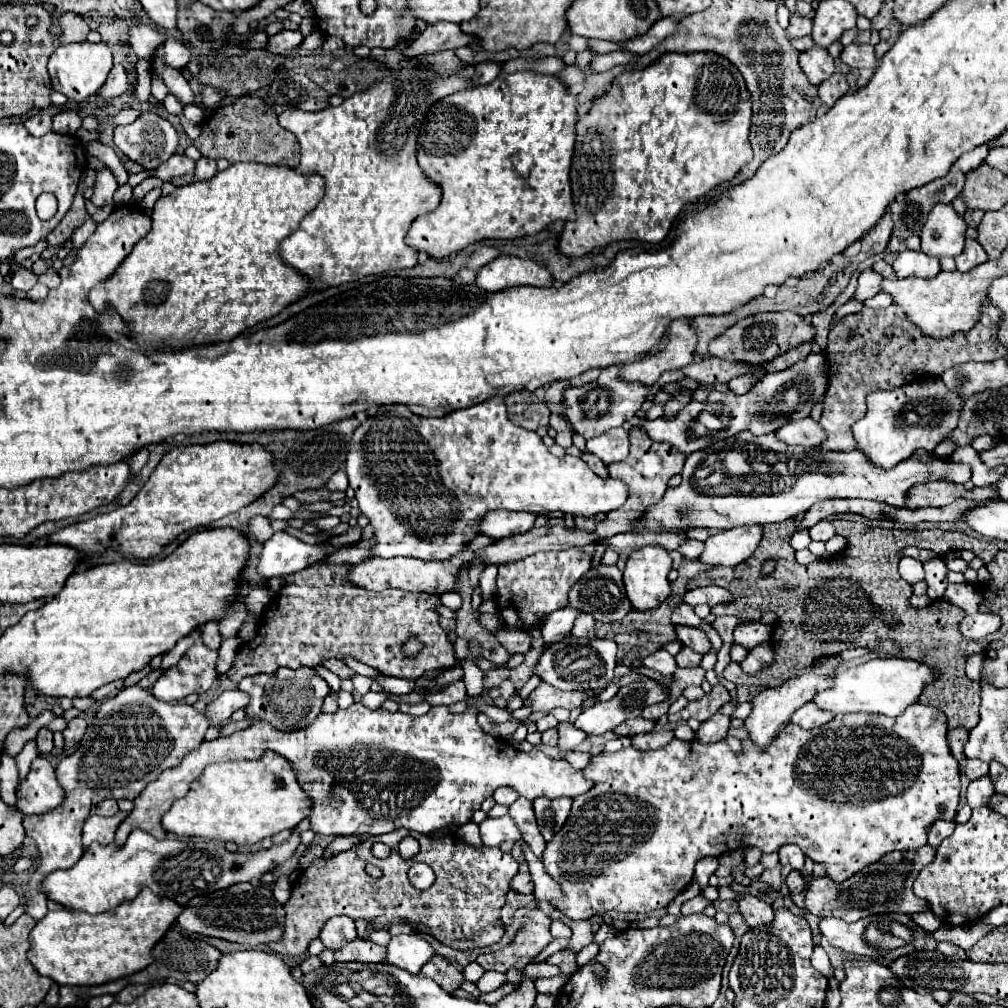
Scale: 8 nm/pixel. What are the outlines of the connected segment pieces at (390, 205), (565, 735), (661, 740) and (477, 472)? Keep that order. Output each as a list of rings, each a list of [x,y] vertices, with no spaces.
[[[406,46],[388,48],[384,60],[386,76],[380,82],[374,82],[368,90],[344,98],[340,106],[328,106],[320,112],[288,108],[278,116],[280,126],[290,130],[300,142],[300,172],[316,172],[326,180],[324,198],[302,218],[298,230],[282,242],[280,250],[282,260],[298,272],[310,276],[316,290],[354,282],[370,274],[416,266],[418,250],[412,250],[404,238],[418,216],[432,212],[440,204],[440,186],[430,182],[418,166],[416,140],[430,106],[454,92],[460,92],[462,88],[470,88],[472,76],[464,74],[468,66],[452,50],[414,58],[406,58],[404,50]]]
[[[560,722],[558,724],[558,736],[560,736],[558,738],[558,748],[562,752],[576,750],[584,742],[584,738],[586,738],[586,734],[582,734],[582,730],[576,730],[572,726],[572,722]]]
[[[656,730],[656,732],[632,736],[632,746],[638,750],[658,750],[658,748],[668,746],[672,740],[674,740],[672,730]]]
[[[492,396],[480,404],[450,412],[442,418],[416,416],[402,404],[378,406],[370,412],[366,422],[354,430],[344,472],[356,492],[360,512],[374,528],[376,544],[370,546],[370,554],[374,558],[452,558],[478,536],[480,518],[494,508],[536,514],[564,512],[572,516],[596,516],[620,508],[628,496],[624,482],[612,478],[602,480],[582,458],[570,454],[558,458],[550,454],[536,432],[514,426],[508,420],[506,404],[500,396]]]

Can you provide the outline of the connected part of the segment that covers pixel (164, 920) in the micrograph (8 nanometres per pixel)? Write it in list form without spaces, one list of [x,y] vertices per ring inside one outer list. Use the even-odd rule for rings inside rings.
[[[144,888],[134,900],[104,914],[74,910],[48,912],[30,932],[28,960],[38,974],[60,986],[96,986],[114,982],[140,972],[152,962],[152,946],[166,934],[178,914],[180,906],[174,900],[156,896],[150,888]]]

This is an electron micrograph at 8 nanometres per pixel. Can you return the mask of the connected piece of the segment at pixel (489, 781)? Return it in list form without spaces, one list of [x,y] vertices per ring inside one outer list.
[[[352,704],[350,708],[334,714],[320,714],[312,726],[306,726],[302,730],[274,730],[268,722],[256,720],[246,730],[234,732],[230,736],[220,736],[212,742],[202,742],[202,746],[194,752],[190,752],[178,766],[168,768],[150,782],[142,794],[134,800],[134,810],[122,820],[122,824],[116,830],[116,846],[122,846],[128,838],[128,834],[136,828],[152,834],[154,838],[162,840],[166,836],[164,828],[160,826],[160,818],[164,812],[174,804],[174,800],[186,796],[190,790],[190,782],[194,782],[202,770],[212,762],[226,762],[226,760],[244,760],[244,758],[260,758],[264,750],[272,750],[286,758],[304,792],[308,798],[312,798],[312,810],[310,810],[310,830],[318,836],[354,836],[354,834],[386,834],[398,828],[416,830],[422,834],[430,834],[440,828],[450,826],[464,826],[470,822],[474,810],[480,808],[480,804],[492,796],[492,792],[500,786],[514,788],[520,796],[534,800],[534,798],[576,798],[580,794],[586,794],[592,790],[592,782],[584,778],[584,774],[570,766],[566,760],[552,760],[544,756],[538,750],[522,752],[512,746],[508,746],[504,740],[492,738],[490,734],[482,732],[482,728],[476,722],[478,710],[468,704],[468,712],[464,714],[452,714],[448,706],[432,706],[428,714],[424,716],[410,716],[404,712],[388,712],[384,708],[370,710],[362,704]]]

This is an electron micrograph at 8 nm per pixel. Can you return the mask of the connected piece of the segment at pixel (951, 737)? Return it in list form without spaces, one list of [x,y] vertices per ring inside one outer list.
[[[956,728],[952,732],[948,732],[948,746],[950,746],[950,752],[954,754],[954,758],[958,762],[964,760],[964,742],[968,738],[968,730],[964,728]]]

